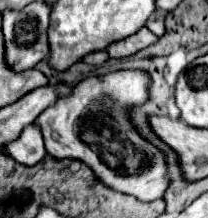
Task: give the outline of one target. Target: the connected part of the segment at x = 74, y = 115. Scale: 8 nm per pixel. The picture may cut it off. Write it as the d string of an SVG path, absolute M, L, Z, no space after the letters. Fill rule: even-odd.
M141 70L113 72L95 82L79 82L73 92L49 106L35 124L41 128L47 154L85 162L109 188L139 200L157 200L169 186L163 154L147 144L131 126L127 110L147 100L149 74Z

